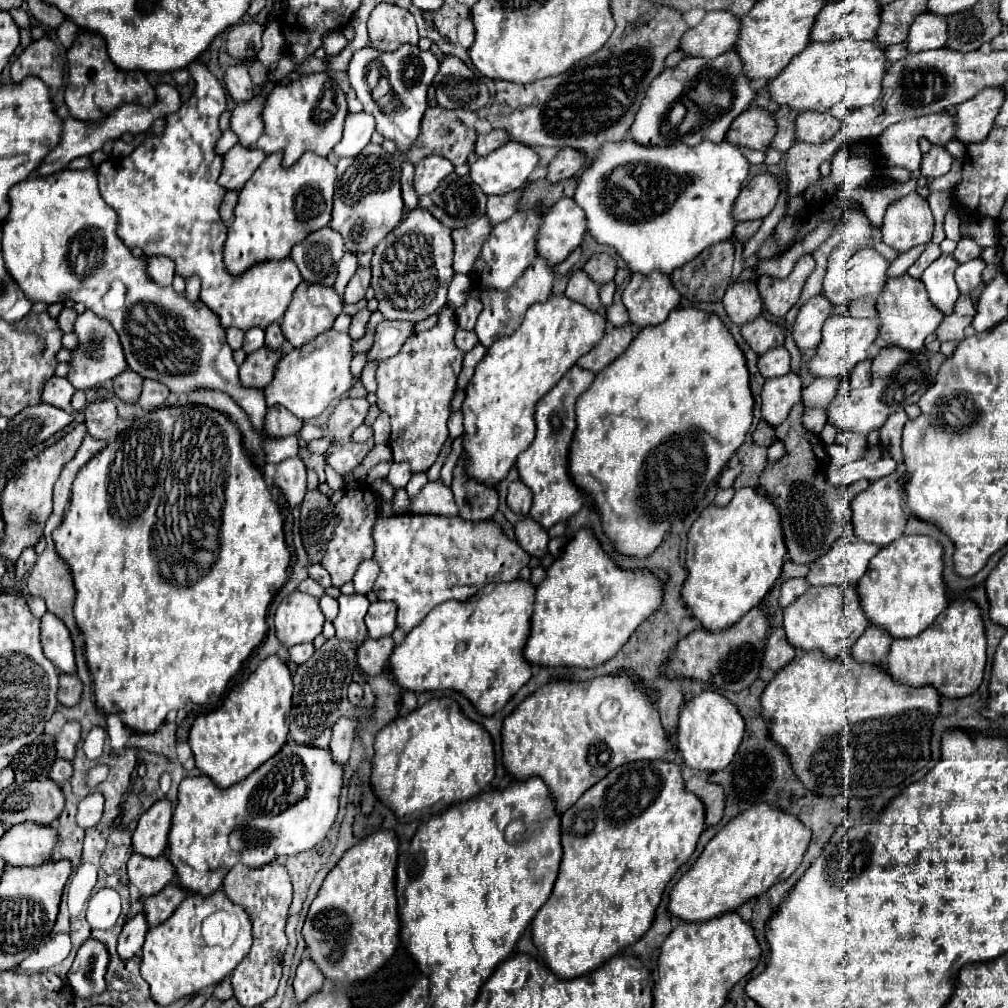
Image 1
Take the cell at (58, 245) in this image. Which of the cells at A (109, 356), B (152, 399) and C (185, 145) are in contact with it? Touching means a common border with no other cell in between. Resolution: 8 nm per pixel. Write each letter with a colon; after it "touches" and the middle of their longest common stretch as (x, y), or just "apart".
A: touches (115, 333)
B: touches (159, 381)
C: touches (112, 208)

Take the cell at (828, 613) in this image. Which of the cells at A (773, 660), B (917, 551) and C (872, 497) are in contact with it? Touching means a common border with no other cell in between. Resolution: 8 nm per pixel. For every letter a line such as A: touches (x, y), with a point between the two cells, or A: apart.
A: touches (789, 641)
B: touches (861, 606)
C: apart

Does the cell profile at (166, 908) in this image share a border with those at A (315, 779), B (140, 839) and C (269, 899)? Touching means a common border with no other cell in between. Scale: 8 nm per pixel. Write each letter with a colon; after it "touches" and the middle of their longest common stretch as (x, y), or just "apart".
A: touches (180, 885)
B: apart
C: apart

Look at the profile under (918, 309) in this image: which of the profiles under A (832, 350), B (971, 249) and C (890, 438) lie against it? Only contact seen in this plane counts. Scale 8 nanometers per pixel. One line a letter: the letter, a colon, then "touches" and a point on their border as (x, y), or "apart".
A: touches (878, 329)
B: apart
C: apart

